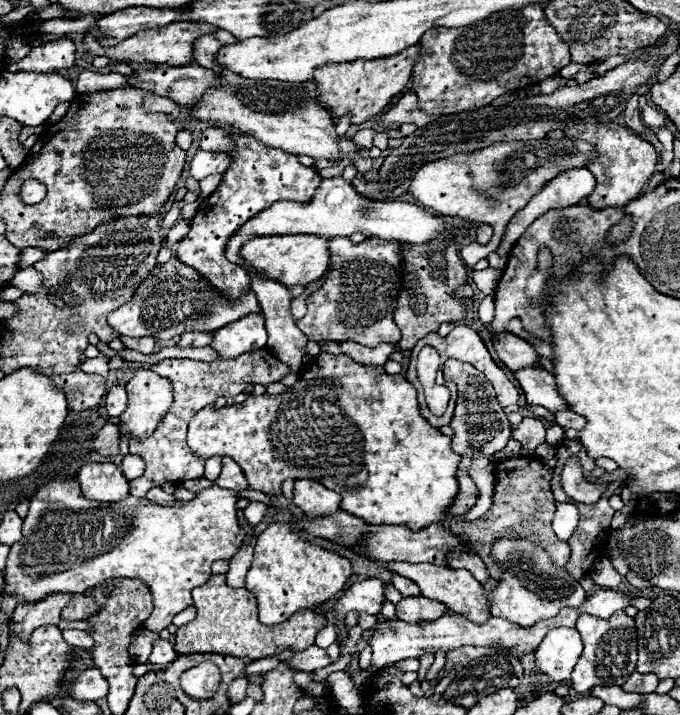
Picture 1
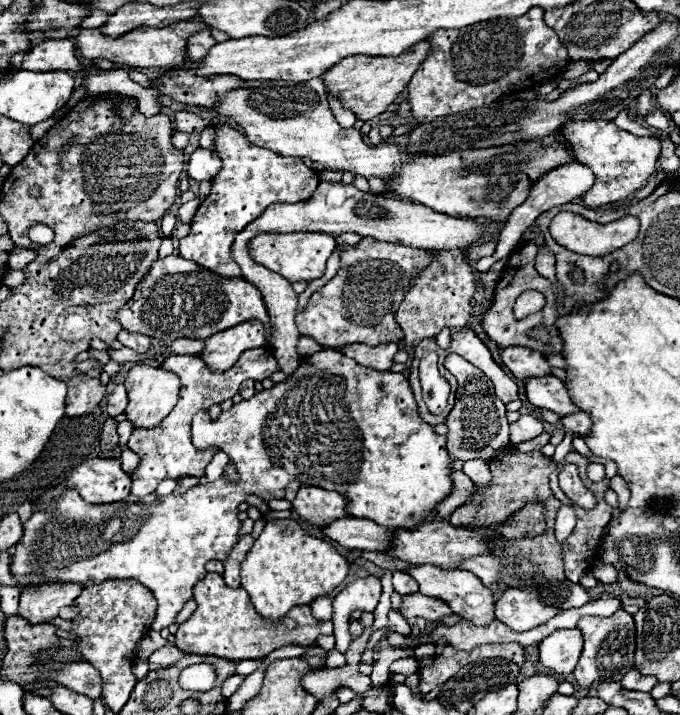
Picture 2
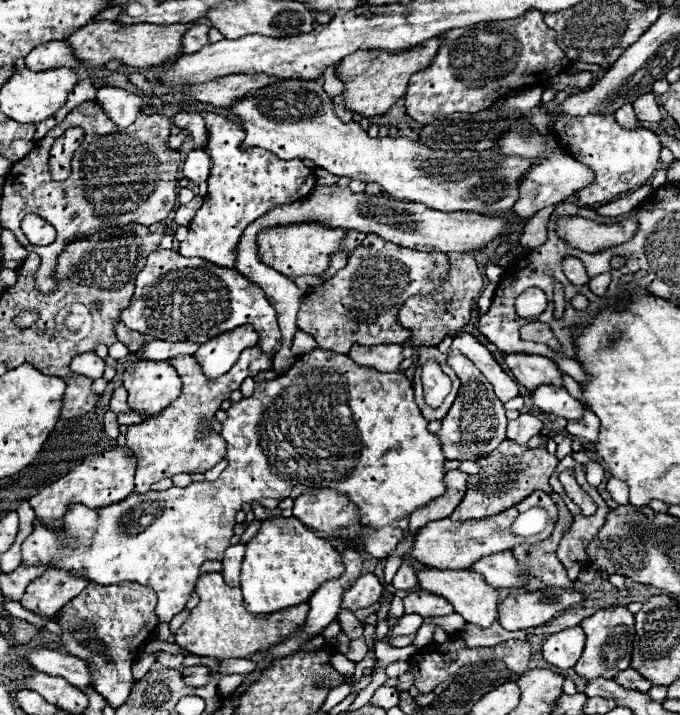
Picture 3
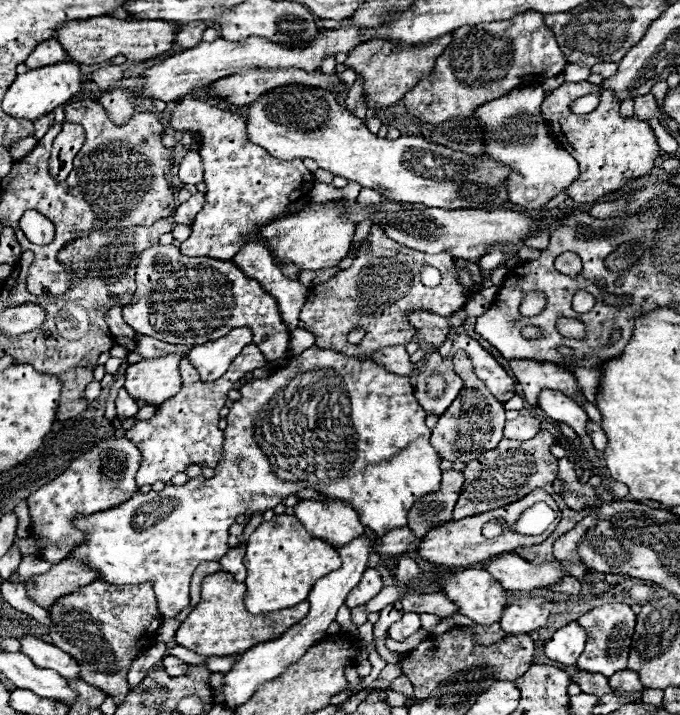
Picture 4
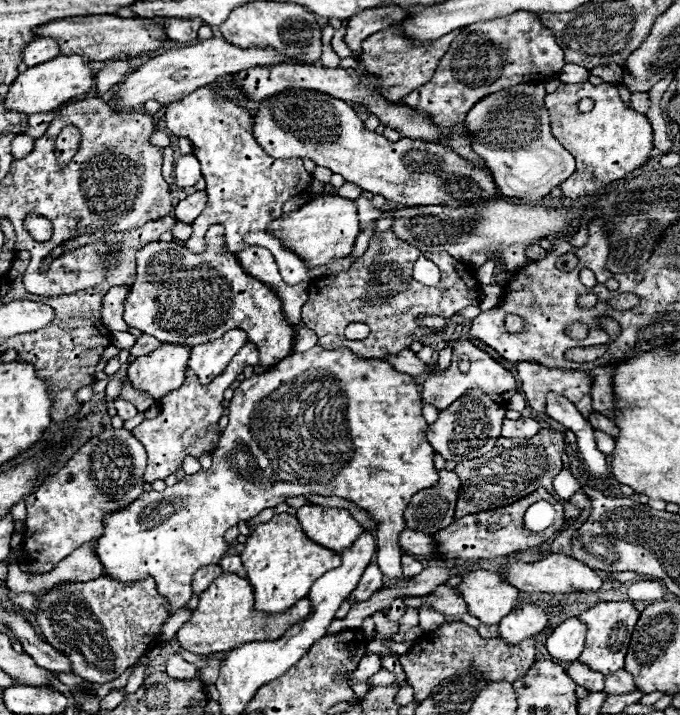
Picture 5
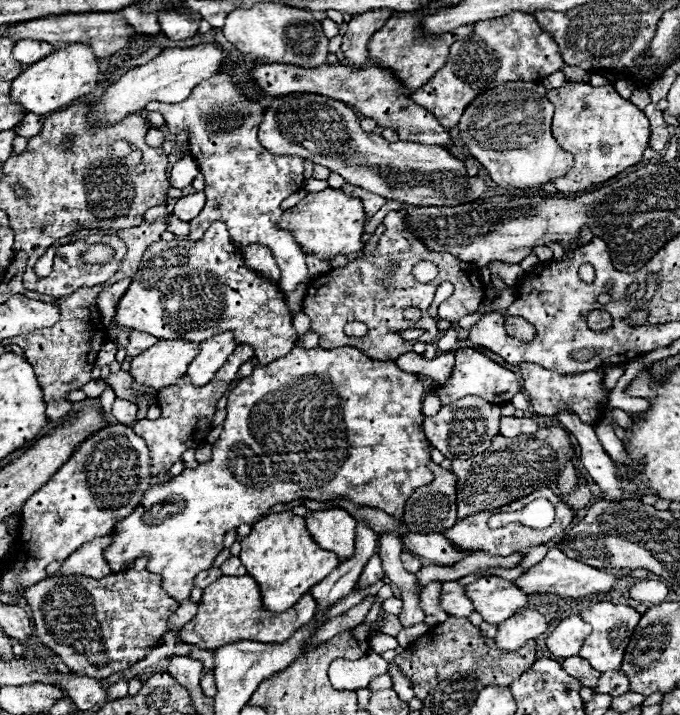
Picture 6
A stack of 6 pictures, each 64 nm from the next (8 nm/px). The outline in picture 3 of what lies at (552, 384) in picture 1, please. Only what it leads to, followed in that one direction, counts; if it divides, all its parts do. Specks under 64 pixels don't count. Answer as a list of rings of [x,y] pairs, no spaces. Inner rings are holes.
[[[548,384],[538,386],[532,392],[532,400],[542,412],[566,418],[568,422],[578,422],[578,418],[582,418],[582,414],[586,412],[584,406],[578,400],[574,400],[566,392],[566,388],[560,386],[548,386]]]

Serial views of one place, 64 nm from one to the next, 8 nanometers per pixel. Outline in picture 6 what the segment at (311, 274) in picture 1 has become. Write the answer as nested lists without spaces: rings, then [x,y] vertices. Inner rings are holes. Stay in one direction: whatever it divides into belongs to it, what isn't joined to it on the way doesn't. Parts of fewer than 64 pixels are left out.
[[[326,188],[322,192],[306,194],[306,198],[294,208],[286,210],[280,218],[280,226],[294,234],[294,240],[302,246],[304,252],[314,252],[320,258],[330,258],[336,254],[354,254],[364,252],[362,234],[364,234],[364,204],[360,198],[346,196],[342,188]]]

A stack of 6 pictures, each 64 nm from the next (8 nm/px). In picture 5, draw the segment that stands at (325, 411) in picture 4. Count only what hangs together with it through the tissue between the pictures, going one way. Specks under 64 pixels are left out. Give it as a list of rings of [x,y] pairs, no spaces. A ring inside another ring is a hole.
[[[314,346],[312,350],[308,352],[292,352],[288,358],[280,360],[278,364],[274,364],[272,368],[268,368],[266,372],[262,374],[254,374],[252,378],[240,382],[240,386],[234,390],[234,398],[230,400],[230,406],[228,406],[228,426],[226,430],[220,434],[220,440],[218,440],[218,446],[214,450],[214,460],[212,460],[212,466],[210,470],[200,470],[196,474],[190,474],[190,476],[184,476],[184,480],[176,482],[174,486],[166,486],[166,490],[162,492],[156,492],[156,490],[150,490],[150,492],[144,492],[136,502],[134,506],[128,506],[126,510],[120,510],[120,512],[114,512],[110,516],[104,518],[104,534],[102,538],[98,540],[98,546],[96,546],[96,554],[98,558],[102,560],[104,568],[106,568],[106,574],[120,580],[120,582],[136,582],[136,580],[142,580],[146,576],[152,576],[156,580],[156,586],[158,586],[158,592],[162,596],[166,596],[168,604],[170,604],[170,612],[176,612],[178,608],[186,606],[190,596],[192,596],[192,576],[198,568],[202,566],[208,566],[208,564],[218,564],[222,554],[226,552],[228,544],[224,540],[224,532],[232,526],[236,526],[240,520],[250,520],[254,516],[258,516],[264,508],[274,508],[278,506],[280,502],[286,502],[288,498],[294,498],[294,496],[310,496],[310,494],[320,494],[320,496],[338,496],[338,498],[346,498],[350,502],[354,502],[358,508],[364,508],[368,510],[376,520],[378,520],[378,530],[376,530],[376,542],[378,542],[378,552],[376,552],[376,560],[378,560],[378,566],[380,570],[390,576],[390,578],[396,578],[396,580],[406,580],[402,578],[402,566],[400,566],[400,556],[402,556],[402,550],[398,550],[398,534],[406,528],[404,524],[404,510],[410,502],[410,498],[418,492],[418,490],[424,490],[424,488],[430,488],[438,482],[438,474],[436,474],[436,468],[434,468],[434,448],[426,442],[426,420],[422,418],[422,398],[420,398],[420,386],[414,382],[412,376],[408,374],[402,374],[402,372],[396,372],[388,362],[384,360],[366,360],[366,358],[360,358],[356,356],[354,352],[346,350],[346,348],[338,348],[338,350],[326,350],[326,348],[320,348],[320,346]],[[342,406],[346,406],[346,426],[342,426]]]

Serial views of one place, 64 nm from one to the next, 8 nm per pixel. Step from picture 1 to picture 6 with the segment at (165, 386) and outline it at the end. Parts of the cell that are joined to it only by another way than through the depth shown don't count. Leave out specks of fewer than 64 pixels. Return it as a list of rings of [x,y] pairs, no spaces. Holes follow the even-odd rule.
[[[186,338],[158,340],[130,362],[130,374],[138,384],[148,384],[160,390],[186,374],[188,364],[198,356],[198,350],[200,344]]]

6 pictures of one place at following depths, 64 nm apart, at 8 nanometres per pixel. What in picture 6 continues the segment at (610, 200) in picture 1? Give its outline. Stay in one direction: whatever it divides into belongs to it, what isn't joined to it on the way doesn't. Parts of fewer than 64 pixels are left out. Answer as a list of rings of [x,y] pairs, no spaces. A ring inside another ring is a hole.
[[[566,82],[560,88],[548,90],[546,98],[556,106],[552,136],[562,150],[574,156],[572,170],[552,182],[556,190],[578,192],[590,188],[642,160],[650,136],[648,118],[630,100],[624,100],[612,84],[590,86],[588,82]]]

